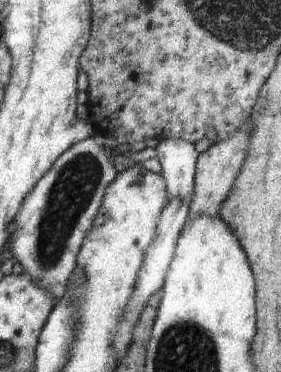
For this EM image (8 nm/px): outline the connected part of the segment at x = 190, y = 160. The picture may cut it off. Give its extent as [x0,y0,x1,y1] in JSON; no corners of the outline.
[154,140,199,198]

